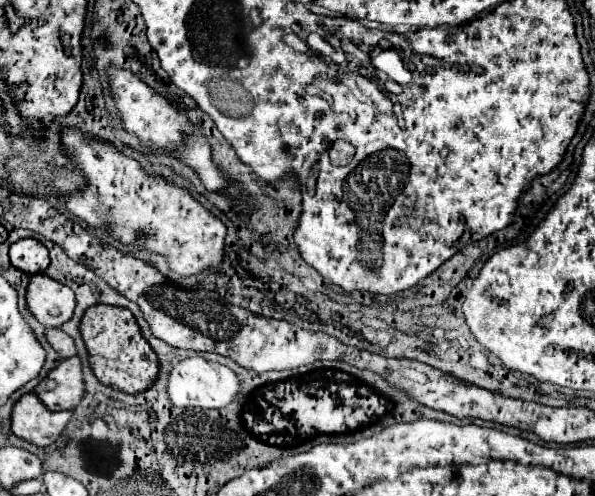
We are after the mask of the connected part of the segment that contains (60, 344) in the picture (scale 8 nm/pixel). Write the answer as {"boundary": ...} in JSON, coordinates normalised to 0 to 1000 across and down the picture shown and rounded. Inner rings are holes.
{"boundary":[[[77,663],[77,683],[81,692],[97,708],[101,720],[121,720],[128,716],[128,696],[118,675],[111,675],[104,663]]]}

